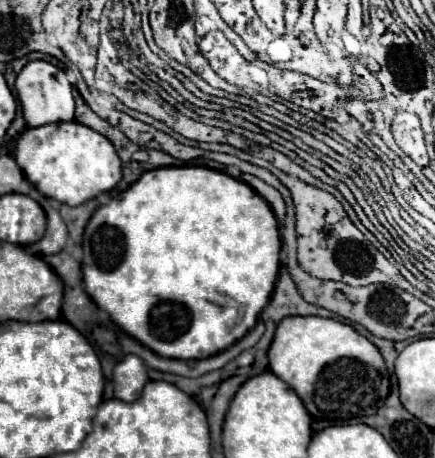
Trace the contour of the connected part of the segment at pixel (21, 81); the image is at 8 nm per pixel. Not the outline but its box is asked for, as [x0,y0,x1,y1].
[16,60,74,126]

